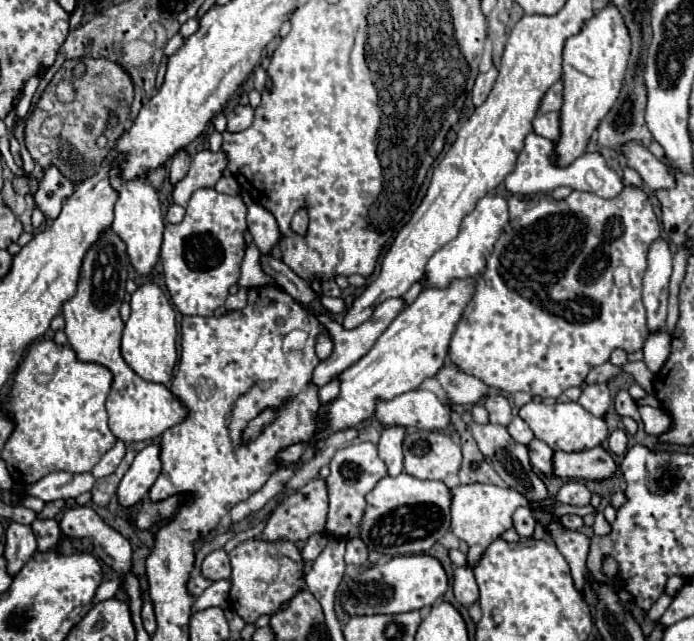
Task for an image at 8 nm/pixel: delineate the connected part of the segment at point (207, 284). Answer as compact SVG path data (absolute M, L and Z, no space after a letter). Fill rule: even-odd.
M201 188L193 194L187 214L183 222L179 224L167 224L165 234L163 234L163 246L161 246L161 262L163 262L163 272L165 272L165 282L169 296L176 308L183 316L213 316L215 308L225 304L225 298L229 294L229 288L237 284L239 280L239 270L243 262L243 232L247 228L245 222L245 202L237 196L229 194L219 194L213 188Z

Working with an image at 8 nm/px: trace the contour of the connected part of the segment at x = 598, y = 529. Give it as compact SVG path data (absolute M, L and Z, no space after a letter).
M597 512L593 524L593 530L596 535L603 536L611 531L611 525L606 521L602 512Z

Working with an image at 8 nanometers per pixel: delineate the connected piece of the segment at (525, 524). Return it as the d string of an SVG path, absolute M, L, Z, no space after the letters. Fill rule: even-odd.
M517 508L515 514L513 514L513 528L517 530L517 534L521 538L531 538L533 532L535 532L535 518L533 518L533 512L529 508Z

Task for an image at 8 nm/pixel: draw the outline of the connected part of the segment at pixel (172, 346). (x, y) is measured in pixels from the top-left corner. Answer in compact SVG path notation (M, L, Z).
M147 282L139 286L131 294L131 318L125 324L123 330L123 342L121 342L121 354L125 362L145 380L149 382L159 382L167 384L171 382L173 368L177 362L177 322L175 322L175 312L163 294L163 290Z

